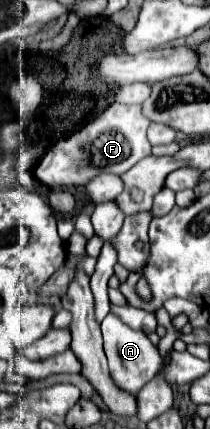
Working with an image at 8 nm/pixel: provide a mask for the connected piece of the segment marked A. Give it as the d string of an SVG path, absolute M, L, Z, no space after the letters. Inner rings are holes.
M108 315L102 323L102 337L104 337L104 353L108 357L108 367L114 383L128 391L138 393L162 367L162 357L158 349L152 345L152 341L142 331L130 329L126 323L122 323L116 315Z

